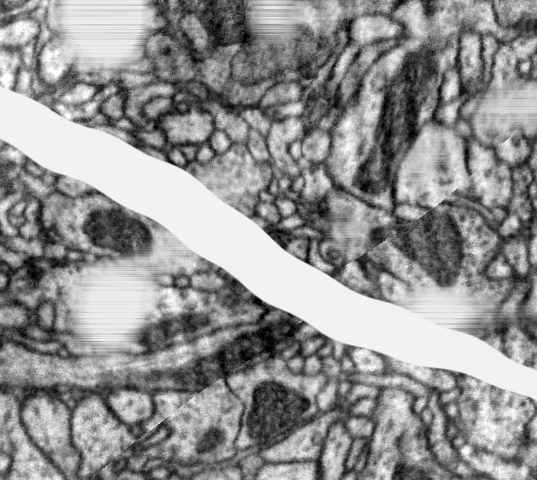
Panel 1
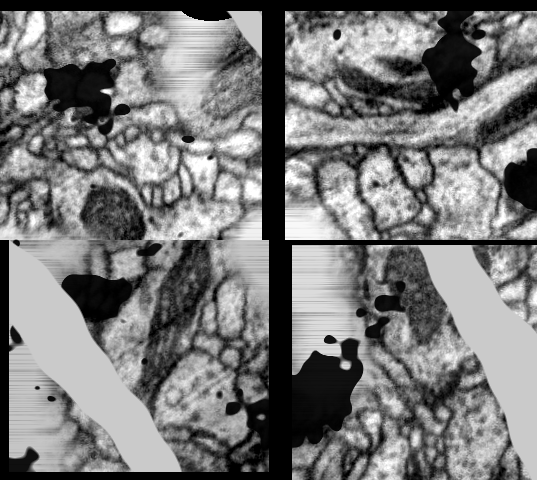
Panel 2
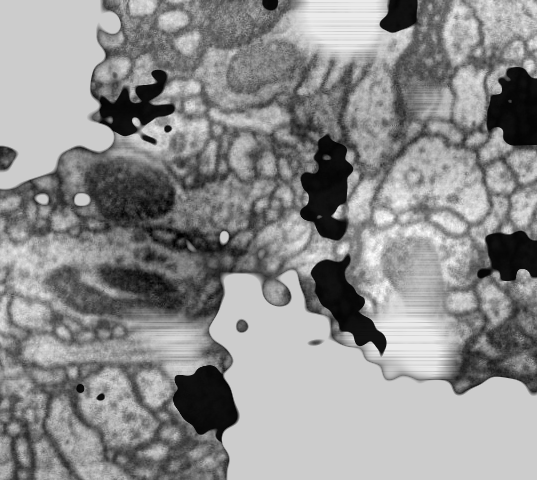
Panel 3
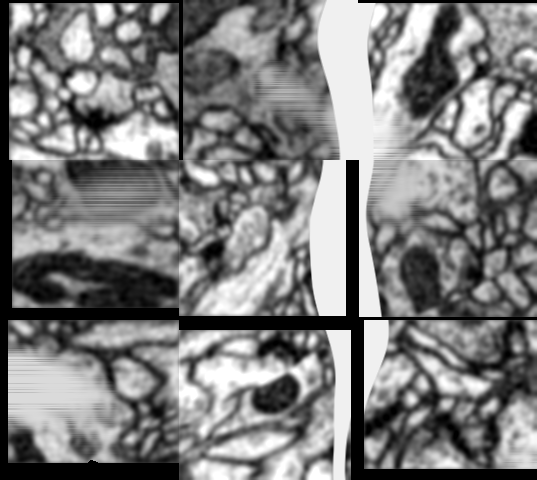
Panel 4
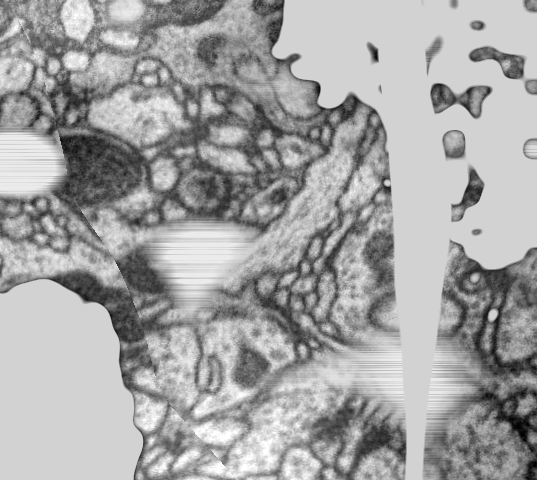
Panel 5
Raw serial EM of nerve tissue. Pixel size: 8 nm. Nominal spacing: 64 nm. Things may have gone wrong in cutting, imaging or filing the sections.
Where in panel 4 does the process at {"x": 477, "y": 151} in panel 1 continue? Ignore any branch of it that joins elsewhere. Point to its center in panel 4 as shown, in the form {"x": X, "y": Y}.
{"x": 503, "y": 186}

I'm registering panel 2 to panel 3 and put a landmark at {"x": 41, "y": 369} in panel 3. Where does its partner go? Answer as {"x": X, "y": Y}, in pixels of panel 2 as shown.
{"x": 314, "y": 146}

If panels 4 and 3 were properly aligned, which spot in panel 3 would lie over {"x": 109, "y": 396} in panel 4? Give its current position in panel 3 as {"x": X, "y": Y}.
{"x": 140, "y": 408}

